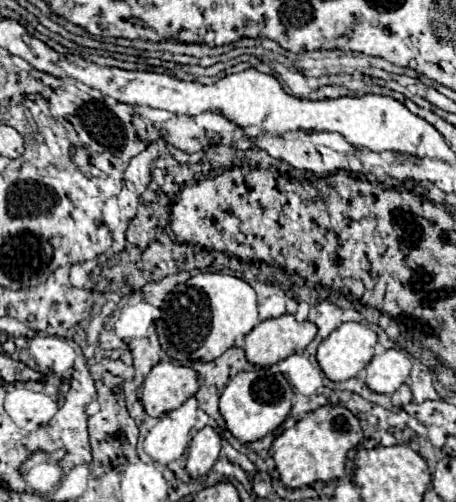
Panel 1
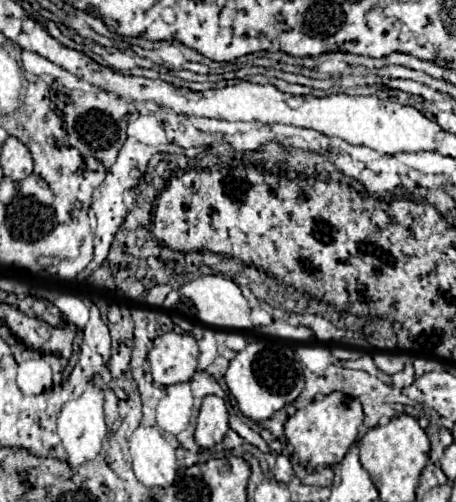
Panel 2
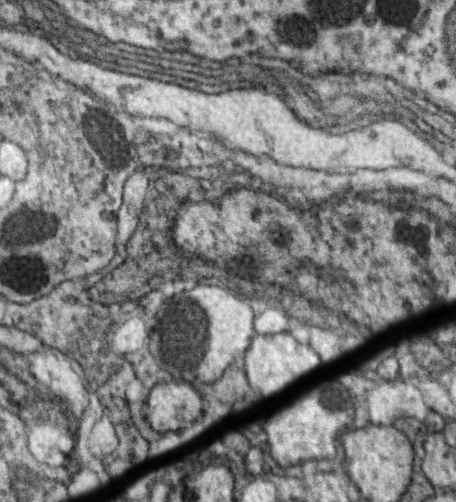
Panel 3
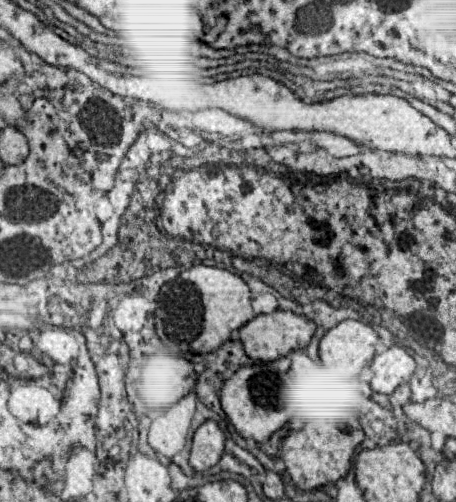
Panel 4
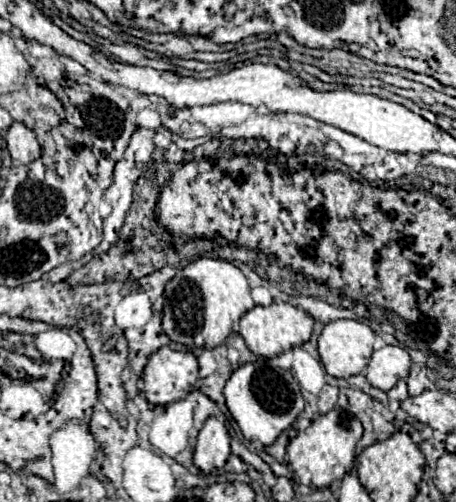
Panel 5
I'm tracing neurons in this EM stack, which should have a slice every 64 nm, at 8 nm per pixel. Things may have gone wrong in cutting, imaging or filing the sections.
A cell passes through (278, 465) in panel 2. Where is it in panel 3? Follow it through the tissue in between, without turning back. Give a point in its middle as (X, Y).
(253, 461)

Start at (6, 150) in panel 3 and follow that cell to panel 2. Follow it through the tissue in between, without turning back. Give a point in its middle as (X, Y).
(16, 163)

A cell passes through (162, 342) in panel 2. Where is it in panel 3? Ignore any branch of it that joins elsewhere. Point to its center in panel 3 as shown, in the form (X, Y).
(169, 406)

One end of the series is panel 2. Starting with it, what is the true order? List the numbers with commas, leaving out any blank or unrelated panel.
2, 5, 4, 1, 3

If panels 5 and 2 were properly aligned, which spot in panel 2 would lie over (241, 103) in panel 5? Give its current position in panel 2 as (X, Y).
(237, 120)

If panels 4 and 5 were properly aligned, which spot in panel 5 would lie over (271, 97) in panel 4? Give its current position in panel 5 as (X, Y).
(274, 86)

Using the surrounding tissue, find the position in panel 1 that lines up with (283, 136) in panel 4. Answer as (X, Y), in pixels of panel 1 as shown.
(279, 127)

